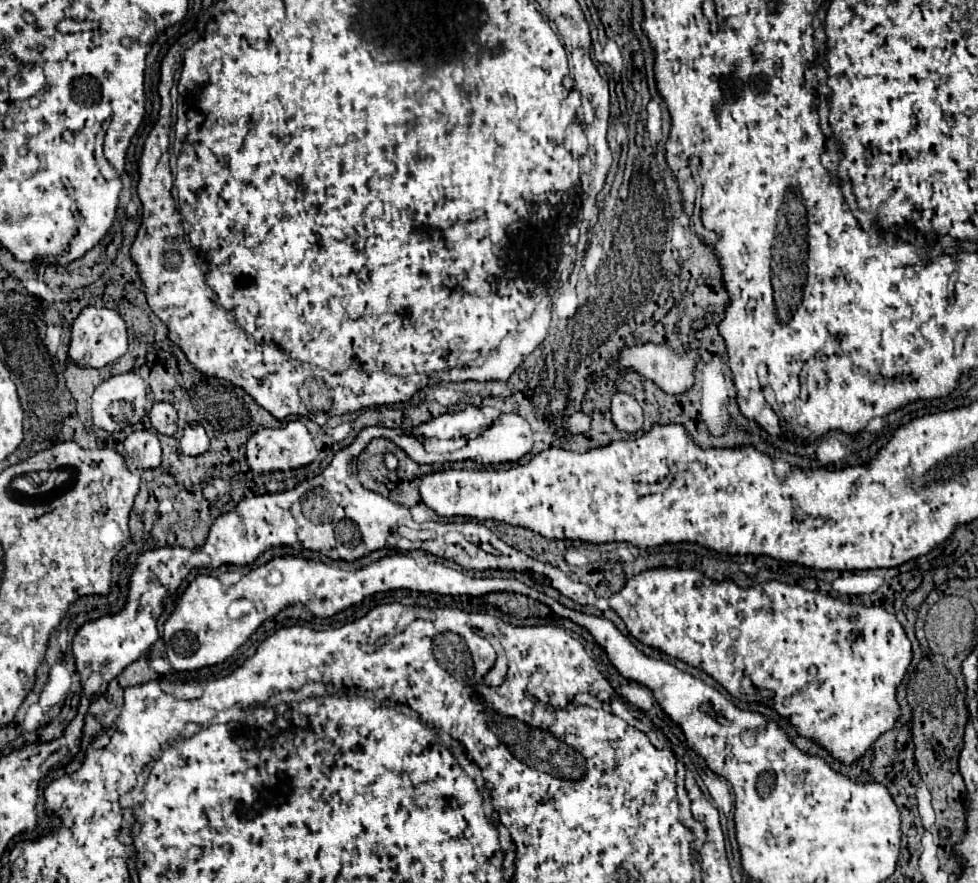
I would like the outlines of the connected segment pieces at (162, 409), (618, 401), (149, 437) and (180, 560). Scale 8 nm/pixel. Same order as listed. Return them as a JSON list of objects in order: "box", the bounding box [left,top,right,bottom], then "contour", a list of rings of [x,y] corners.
[{"box":[148,402,178,434],"contour":[[[156,402],[148,414],[150,424],[160,432],[160,434],[176,434],[178,426],[176,426],[176,410],[172,404],[168,402]]]},{"box":[612,390,642,432],"contour":[[[618,390],[612,394],[612,420],[618,430],[624,432],[638,432],[642,428],[642,408],[634,400],[634,396]]]},{"box":[124,430,160,468],"contour":[[[138,430],[132,432],[126,440],[124,440],[124,450],[130,456],[130,460],[134,462],[136,468],[158,468],[160,466],[160,442],[158,436],[150,430]]]},{"box":[72,546,188,694],"contour":[[[170,546],[144,552],[136,558],[128,580],[128,598],[124,608],[116,614],[106,614],[96,620],[90,620],[76,630],[72,642],[72,654],[82,684],[90,678],[90,674],[100,674],[100,686],[96,692],[100,694],[106,690],[112,678],[116,678],[128,664],[132,664],[134,660],[138,660],[150,650],[150,646],[158,640],[156,620],[162,614],[162,602],[180,586],[182,564],[186,562],[188,562],[188,550],[170,548]]]}]

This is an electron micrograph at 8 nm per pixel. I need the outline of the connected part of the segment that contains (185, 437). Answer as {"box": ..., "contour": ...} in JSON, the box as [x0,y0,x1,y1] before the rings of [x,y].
{"box":[180,424,208,456],"contour":[[[186,424],[184,426],[184,432],[182,432],[182,438],[180,438],[180,446],[182,446],[182,452],[188,454],[188,456],[198,456],[198,454],[204,454],[208,450],[208,436],[204,432],[204,428],[200,424]]]}

